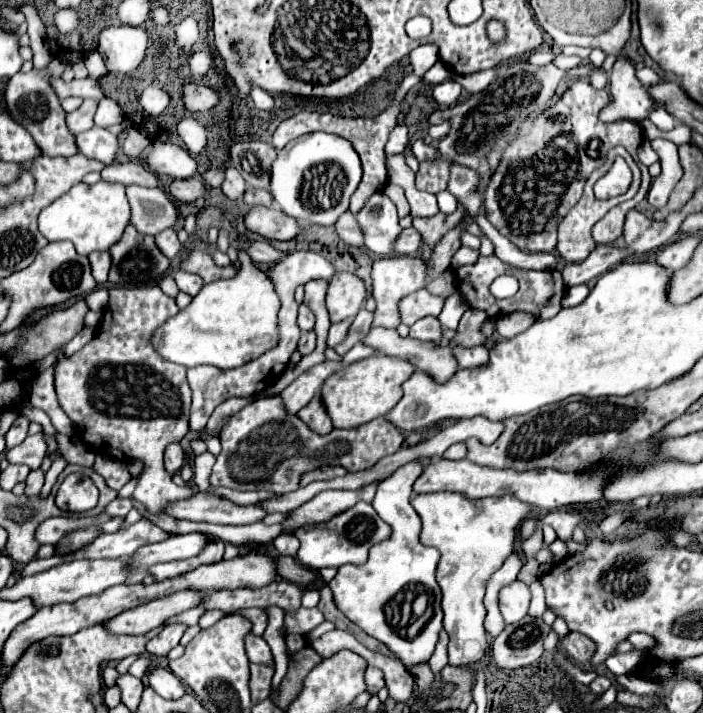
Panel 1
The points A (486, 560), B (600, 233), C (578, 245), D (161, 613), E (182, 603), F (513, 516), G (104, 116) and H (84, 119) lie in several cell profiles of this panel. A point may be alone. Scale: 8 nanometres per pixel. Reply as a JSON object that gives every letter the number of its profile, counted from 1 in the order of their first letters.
{"A":1,"B":2,"C":3,"D":4,"E":4,"F":1,"G":5,"H":6}

